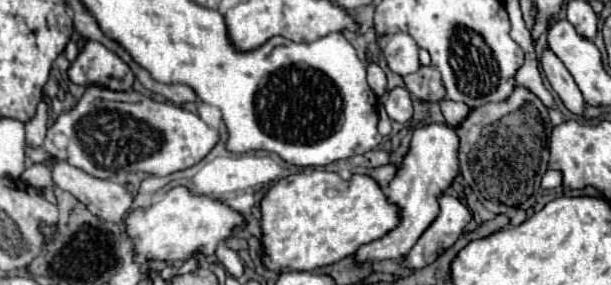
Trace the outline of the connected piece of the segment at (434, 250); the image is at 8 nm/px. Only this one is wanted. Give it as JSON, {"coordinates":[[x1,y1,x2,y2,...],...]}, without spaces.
{"coordinates":[[440,196,440,214,418,238,414,248,408,252,404,266,424,268,446,252,464,232,470,222,468,208,454,196]]}

